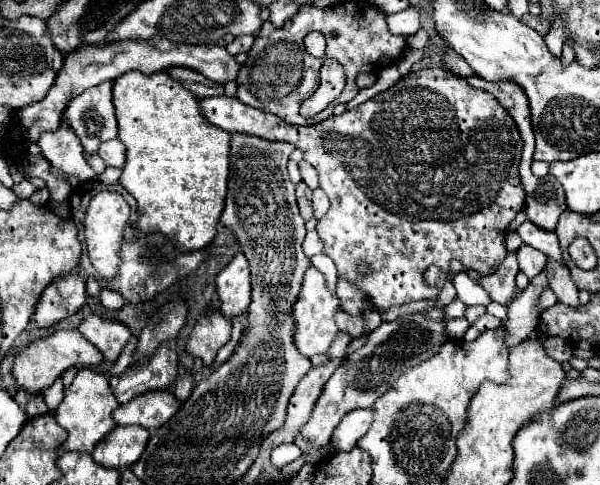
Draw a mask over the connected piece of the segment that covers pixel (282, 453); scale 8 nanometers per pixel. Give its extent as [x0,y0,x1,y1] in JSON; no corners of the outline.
[271,444,301,468]

